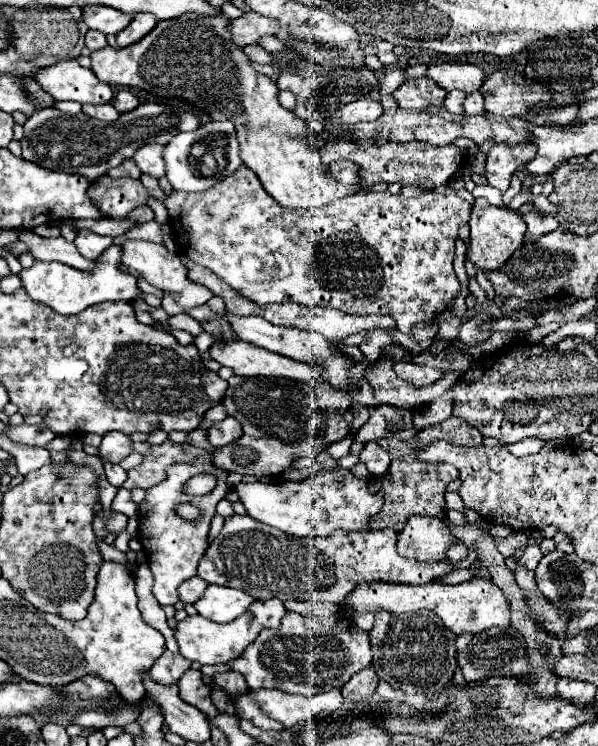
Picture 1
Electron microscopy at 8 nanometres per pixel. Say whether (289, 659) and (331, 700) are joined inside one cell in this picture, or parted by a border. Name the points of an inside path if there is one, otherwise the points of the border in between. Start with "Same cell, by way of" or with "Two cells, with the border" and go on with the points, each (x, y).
Two cells, with the border (250, 690), (262, 688), (280, 689), (285, 691), (285, 693), (315, 696), (334, 688), (340, 688)

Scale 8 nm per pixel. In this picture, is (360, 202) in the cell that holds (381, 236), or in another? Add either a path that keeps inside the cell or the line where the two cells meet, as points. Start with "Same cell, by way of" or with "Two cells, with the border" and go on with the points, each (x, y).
Same cell, by way of (359, 217)

